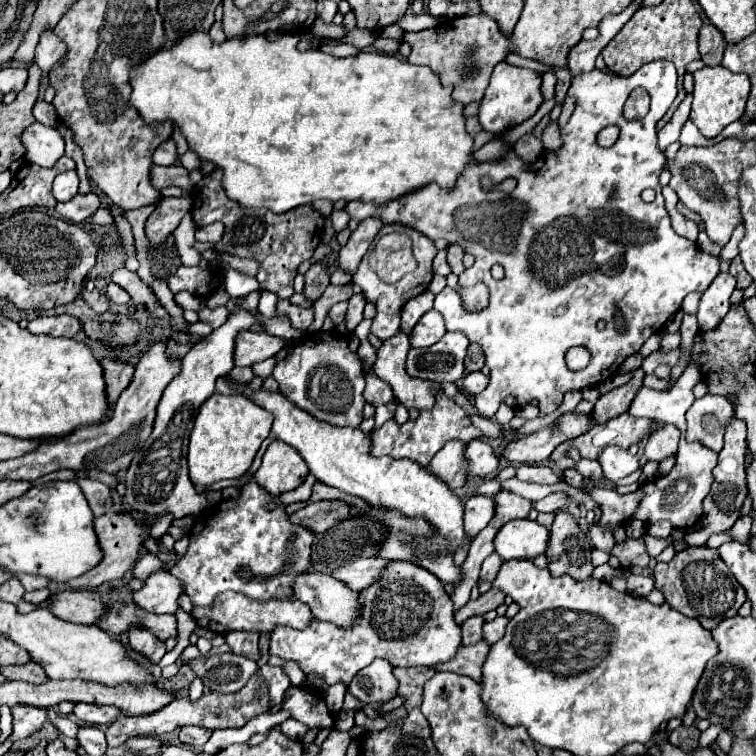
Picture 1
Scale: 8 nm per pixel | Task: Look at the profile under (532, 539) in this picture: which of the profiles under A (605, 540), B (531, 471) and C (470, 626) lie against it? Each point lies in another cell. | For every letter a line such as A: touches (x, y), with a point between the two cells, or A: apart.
A: apart
B: apart
C: apart

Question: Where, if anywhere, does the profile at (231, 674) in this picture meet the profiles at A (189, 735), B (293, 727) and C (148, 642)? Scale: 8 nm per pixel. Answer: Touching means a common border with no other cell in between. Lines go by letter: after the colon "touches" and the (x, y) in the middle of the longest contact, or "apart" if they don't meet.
A: apart
B: apart
C: apart

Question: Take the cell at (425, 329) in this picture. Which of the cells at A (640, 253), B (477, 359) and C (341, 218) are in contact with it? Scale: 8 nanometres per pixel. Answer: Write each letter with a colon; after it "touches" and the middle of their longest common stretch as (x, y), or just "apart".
A: touches (442, 318)
B: apart
C: apart

